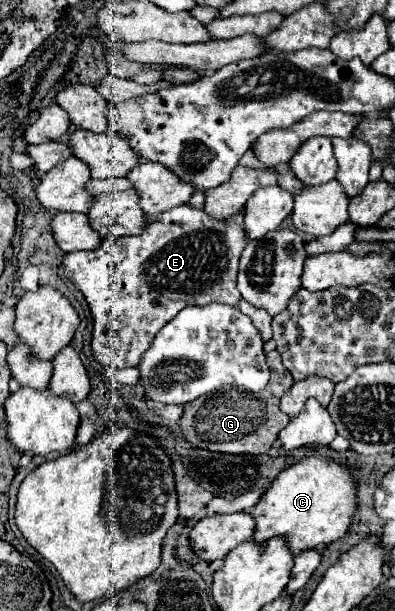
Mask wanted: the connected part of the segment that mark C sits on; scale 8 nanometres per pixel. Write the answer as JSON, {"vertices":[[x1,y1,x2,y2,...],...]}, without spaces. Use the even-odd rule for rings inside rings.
{"vertices":[[310,454,302,462,282,470,270,484,270,488,262,494,254,510,250,512,256,520,254,528,254,542,264,544,268,538,284,536,288,548,296,554,292,576,288,582,286,592,294,594,300,590,316,566,322,562,320,550,336,540,340,540,352,522,352,514,356,510,356,484,352,476,354,468,336,464,320,454],[306,550,306,552,304,552],[300,552,300,554,298,554]]}

